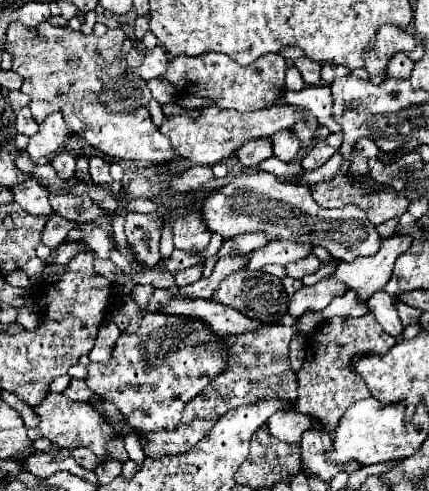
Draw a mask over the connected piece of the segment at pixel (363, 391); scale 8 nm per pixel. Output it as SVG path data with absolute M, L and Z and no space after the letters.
M365 313L363 317L333 317L321 323L311 337L307 337L307 355L303 367L297 373L299 379L299 411L315 417L325 425L327 431L335 429L339 417L353 405L357 399L369 397L369 389L365 381L351 371L351 359L355 353L387 353L395 345L395 337L387 335L383 327L377 323L373 313Z

